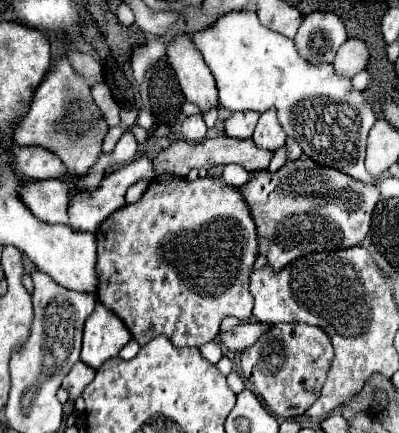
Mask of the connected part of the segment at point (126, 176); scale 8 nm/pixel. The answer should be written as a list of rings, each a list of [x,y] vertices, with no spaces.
[[[139,156],[135,158],[131,164],[123,166],[121,170],[115,170],[111,174],[107,174],[99,188],[93,192],[93,194],[85,194],[85,192],[79,192],[71,198],[71,204],[69,204],[69,216],[73,216],[73,226],[77,230],[87,230],[87,232],[97,232],[97,228],[101,226],[101,222],[111,216],[115,210],[123,208],[125,206],[125,192],[129,186],[133,186],[135,182],[139,180],[153,180],[157,176],[155,172],[155,164],[153,164],[153,158],[149,156]]]

